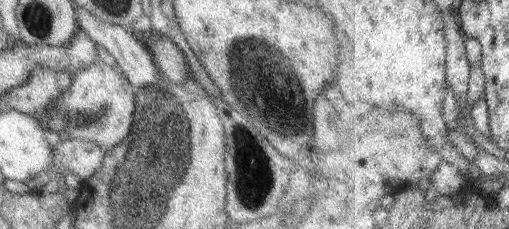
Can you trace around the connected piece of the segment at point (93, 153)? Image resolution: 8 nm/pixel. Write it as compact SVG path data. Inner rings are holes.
M61 138L59 143L52 146L49 167L23 184L36 192L51 176L55 176L57 167L63 169L64 173L75 174L81 181L89 179L100 166L104 150L87 140Z

